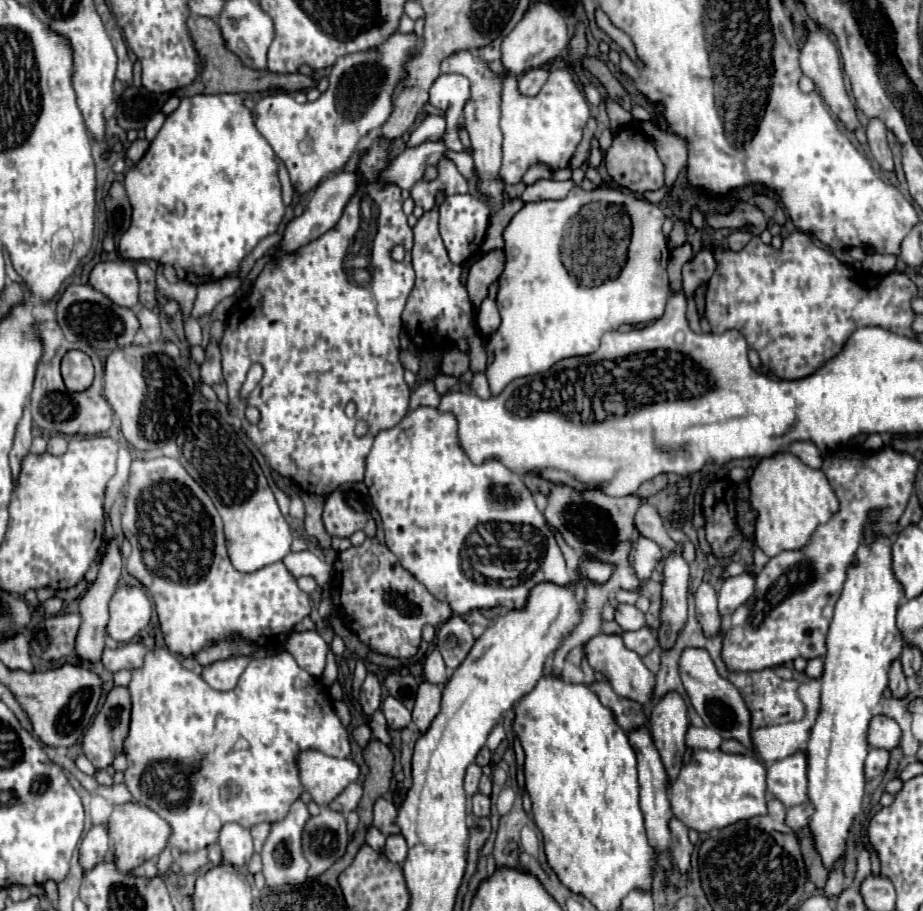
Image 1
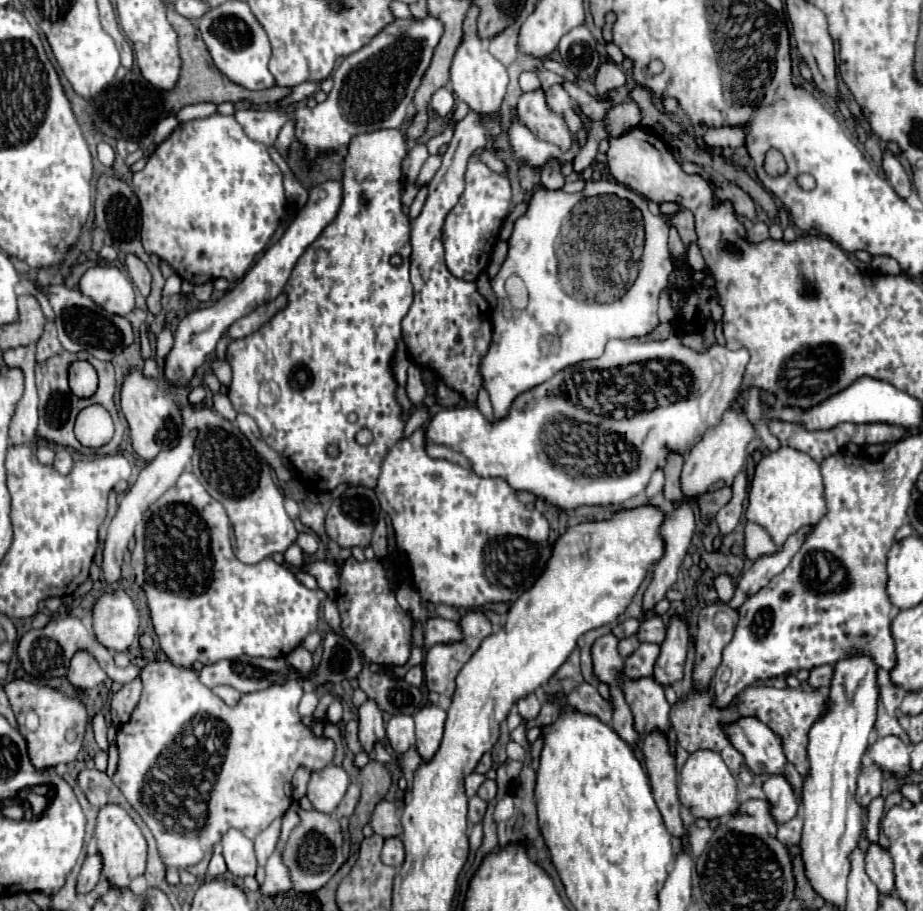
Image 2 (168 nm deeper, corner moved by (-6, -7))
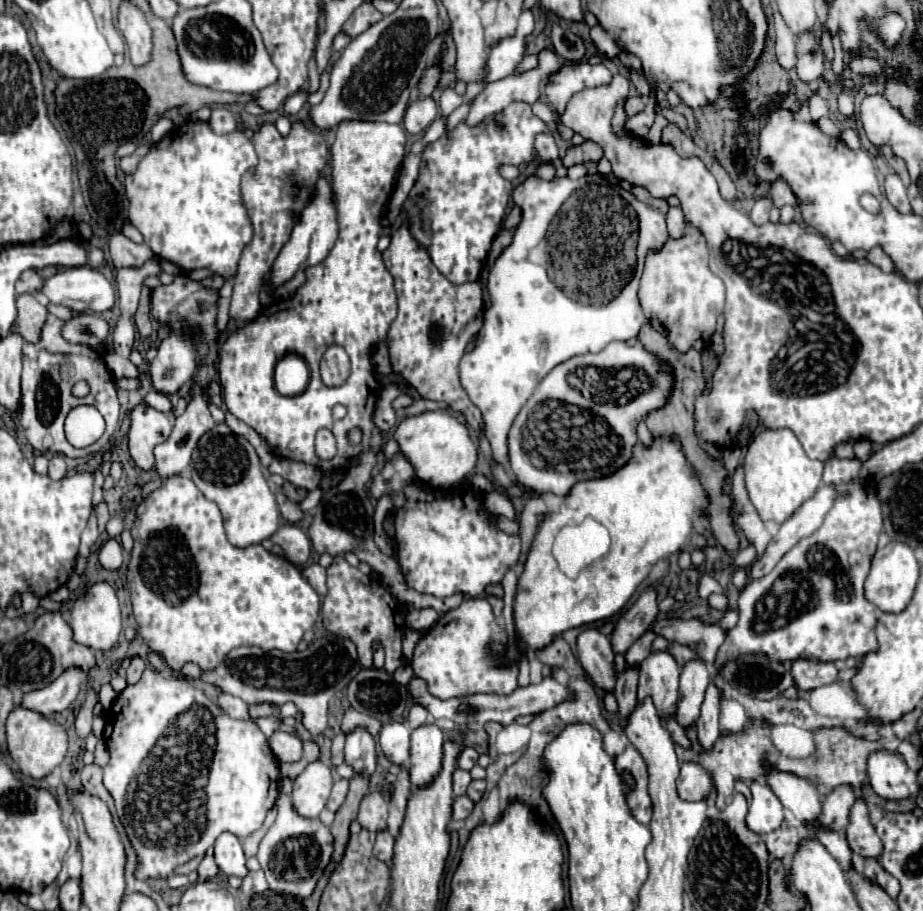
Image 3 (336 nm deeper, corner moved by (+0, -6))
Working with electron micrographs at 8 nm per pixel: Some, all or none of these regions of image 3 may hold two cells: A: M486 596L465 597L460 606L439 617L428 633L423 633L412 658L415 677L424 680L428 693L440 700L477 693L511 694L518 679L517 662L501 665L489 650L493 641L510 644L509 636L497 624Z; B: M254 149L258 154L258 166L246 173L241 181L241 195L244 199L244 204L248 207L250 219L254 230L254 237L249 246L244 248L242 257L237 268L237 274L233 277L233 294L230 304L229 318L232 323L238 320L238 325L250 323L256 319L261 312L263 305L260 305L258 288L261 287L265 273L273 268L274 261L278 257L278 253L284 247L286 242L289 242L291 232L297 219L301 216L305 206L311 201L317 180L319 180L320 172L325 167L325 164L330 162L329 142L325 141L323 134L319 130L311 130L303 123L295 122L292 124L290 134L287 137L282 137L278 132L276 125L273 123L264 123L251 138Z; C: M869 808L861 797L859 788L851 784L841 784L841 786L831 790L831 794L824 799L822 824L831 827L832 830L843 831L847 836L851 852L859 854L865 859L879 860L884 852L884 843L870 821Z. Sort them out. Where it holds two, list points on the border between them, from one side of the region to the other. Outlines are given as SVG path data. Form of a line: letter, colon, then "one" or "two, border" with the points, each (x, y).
A: one
B: one
C: two, border (861, 798), (851, 807), (848, 823), (843, 829), (844, 831)

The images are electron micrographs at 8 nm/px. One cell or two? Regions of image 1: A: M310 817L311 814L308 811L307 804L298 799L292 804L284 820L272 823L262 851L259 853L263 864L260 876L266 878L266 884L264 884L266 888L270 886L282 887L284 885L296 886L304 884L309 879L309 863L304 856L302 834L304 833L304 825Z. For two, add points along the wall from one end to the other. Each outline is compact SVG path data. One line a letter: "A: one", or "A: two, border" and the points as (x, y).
A: one

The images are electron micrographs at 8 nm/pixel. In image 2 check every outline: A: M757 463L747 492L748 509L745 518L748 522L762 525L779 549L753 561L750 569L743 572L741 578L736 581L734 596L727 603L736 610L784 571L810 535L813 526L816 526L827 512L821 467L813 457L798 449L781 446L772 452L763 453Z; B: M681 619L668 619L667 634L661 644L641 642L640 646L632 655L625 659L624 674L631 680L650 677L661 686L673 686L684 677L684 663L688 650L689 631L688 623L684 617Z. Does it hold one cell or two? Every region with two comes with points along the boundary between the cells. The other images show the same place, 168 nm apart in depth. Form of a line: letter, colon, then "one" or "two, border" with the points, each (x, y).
A: two, border (812, 526), (803, 525), (791, 533), (779, 546)
B: two, border (660, 644), (659, 652), (653, 664), (653, 677)

